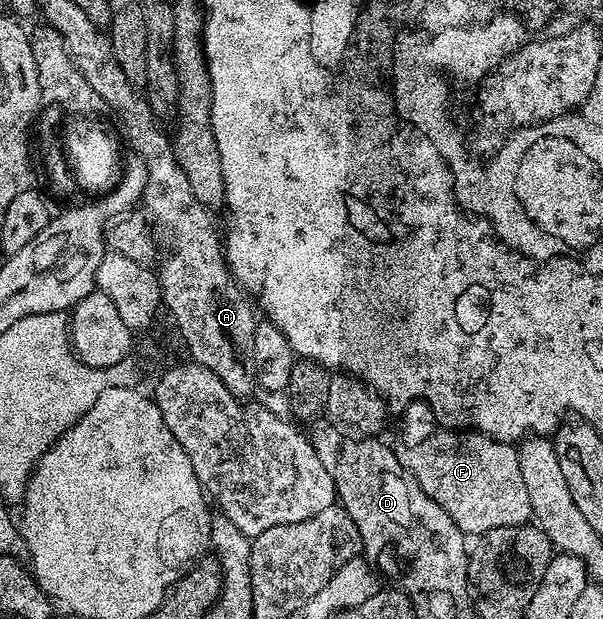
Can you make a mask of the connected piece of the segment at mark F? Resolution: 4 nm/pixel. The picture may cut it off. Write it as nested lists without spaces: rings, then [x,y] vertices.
[[[438,429],[423,444],[416,445],[415,448],[403,446],[397,454],[407,472],[412,476],[417,490],[432,501],[436,501],[436,505],[440,505],[440,509],[444,509],[444,513],[448,513],[455,525],[468,537],[481,537],[485,531],[531,522],[532,516],[530,513],[530,502],[528,501],[528,488],[524,485],[524,476],[520,473],[520,457],[518,456],[518,449],[515,444],[501,443],[499,439],[493,439],[491,435],[485,435],[484,432],[473,429]]]

